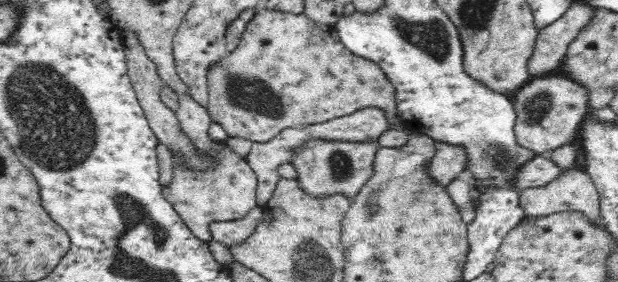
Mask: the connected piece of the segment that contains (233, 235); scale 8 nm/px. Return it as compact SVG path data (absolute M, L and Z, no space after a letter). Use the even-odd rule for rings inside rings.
M259 205L252 208L252 211L242 219L212 222L208 229L212 233L212 239L231 247L244 242L262 221L264 221L263 208Z

